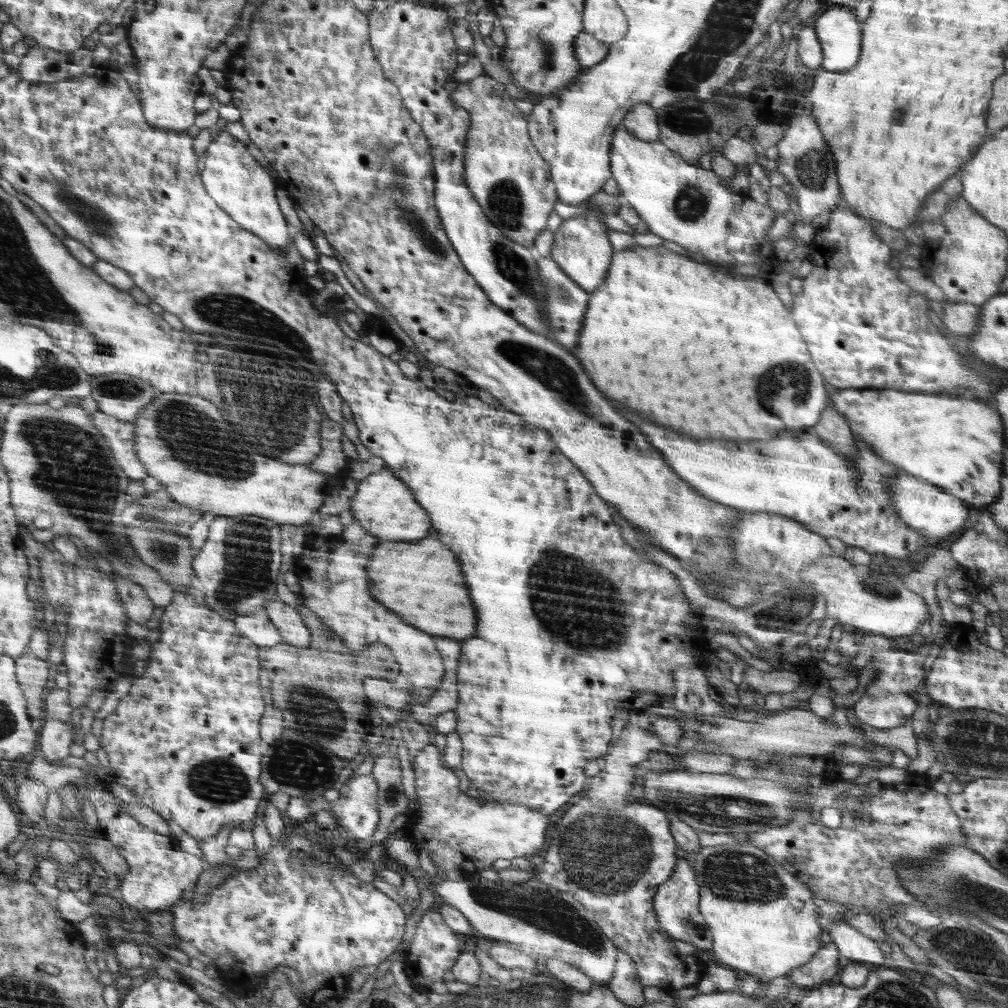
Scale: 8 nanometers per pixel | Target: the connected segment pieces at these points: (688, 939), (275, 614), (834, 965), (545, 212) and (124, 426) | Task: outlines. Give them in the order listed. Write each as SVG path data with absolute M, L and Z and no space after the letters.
M680 857L677 859L672 876L658 886L653 905L658 924L666 935L670 935L672 940L680 940L702 951L708 951L713 943L712 932L698 910L700 887L696 879L696 873L692 869L692 860L686 861L684 857Z
M274 597L266 605L270 622L279 628L284 643L297 647L309 645L309 628L302 622L300 612Z
M831 942L822 945L806 964L794 968L785 976L806 991L836 981L843 964L844 959L840 956L836 945Z
M484 73L472 80L459 82L453 91L454 102L465 108L470 116L474 116L473 128L469 128L465 144L466 184L470 184L470 193L478 196L478 205L484 210L485 215L509 240L533 249L534 238L538 236L538 232L546 228L546 218L554 210L558 198L550 177L549 166L532 144L526 130L528 128L526 118L514 106L512 98L504 92L504 85Z
M100 411L92 413L91 419L94 426L105 436L124 474L134 480L146 478L148 476L146 467L138 461L134 450L135 424L130 421L118 420Z

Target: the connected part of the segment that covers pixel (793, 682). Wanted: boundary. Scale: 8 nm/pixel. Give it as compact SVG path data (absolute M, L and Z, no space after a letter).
M746 668L744 670L743 685L748 686L756 693L764 696L771 693L792 693L801 686L802 679L799 674L789 672L784 669L781 671L761 672L756 668Z

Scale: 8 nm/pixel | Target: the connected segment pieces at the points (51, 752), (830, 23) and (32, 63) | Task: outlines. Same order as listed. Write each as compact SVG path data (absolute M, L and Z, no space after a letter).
M47 718L45 721L38 747L48 762L56 764L73 753L72 745L77 734L67 721L62 722L56 718Z
M836 6L826 10L811 24L823 50L821 70L850 70L861 53L862 27L853 6Z
M34 45L22 57L20 69L15 70L24 80L34 83L55 83L93 70L92 50L57 51Z

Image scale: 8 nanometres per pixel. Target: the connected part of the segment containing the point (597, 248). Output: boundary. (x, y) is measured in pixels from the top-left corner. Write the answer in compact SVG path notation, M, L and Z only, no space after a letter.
M589 209L580 217L563 220L553 233L554 246L550 257L582 290L594 292L607 278L615 251L608 241L608 226L600 221L599 210Z

